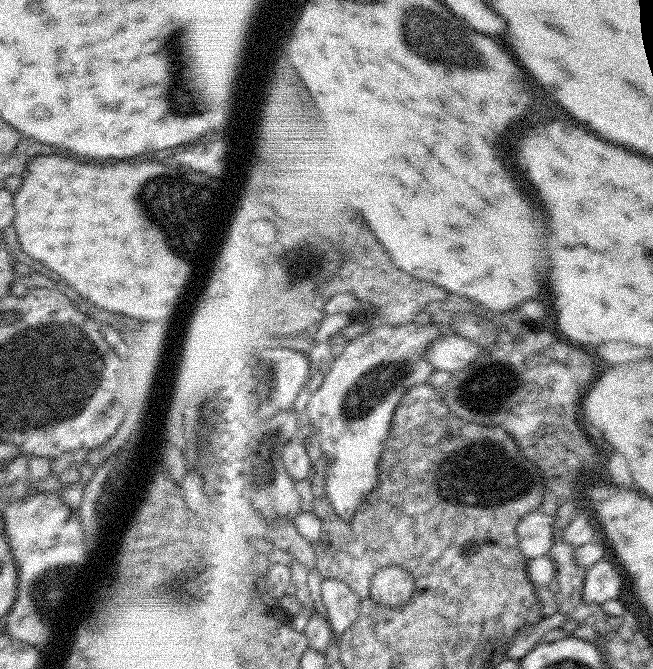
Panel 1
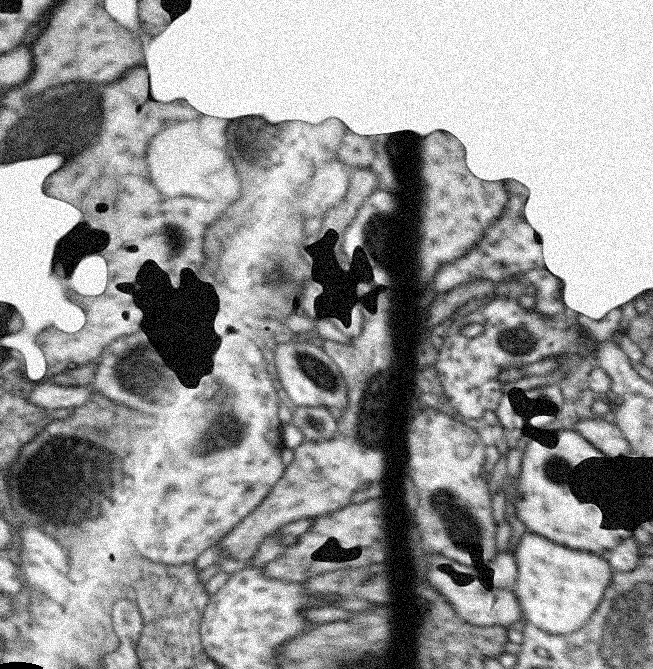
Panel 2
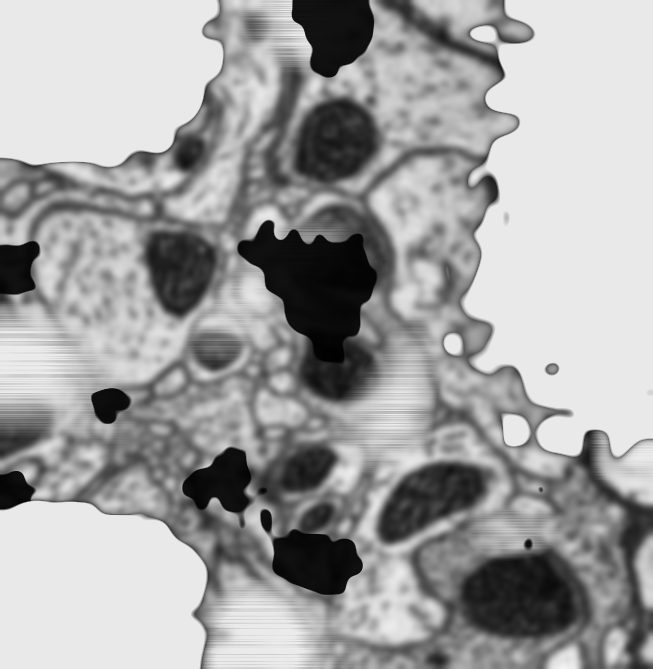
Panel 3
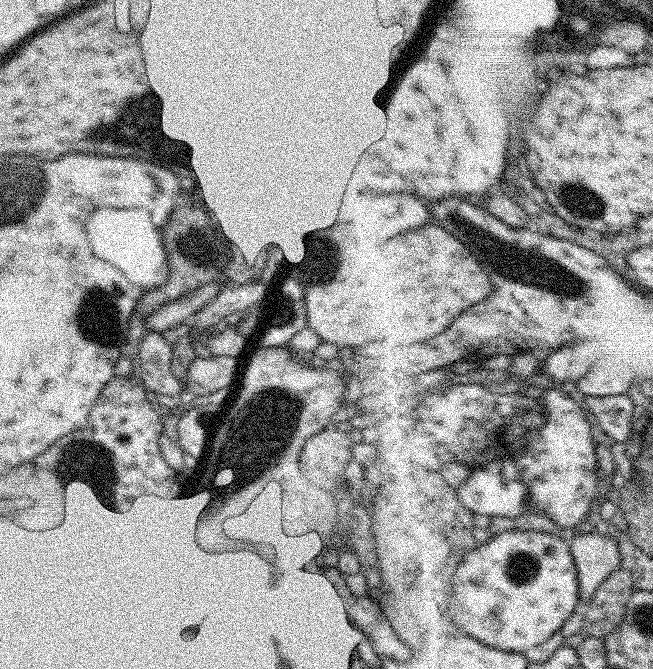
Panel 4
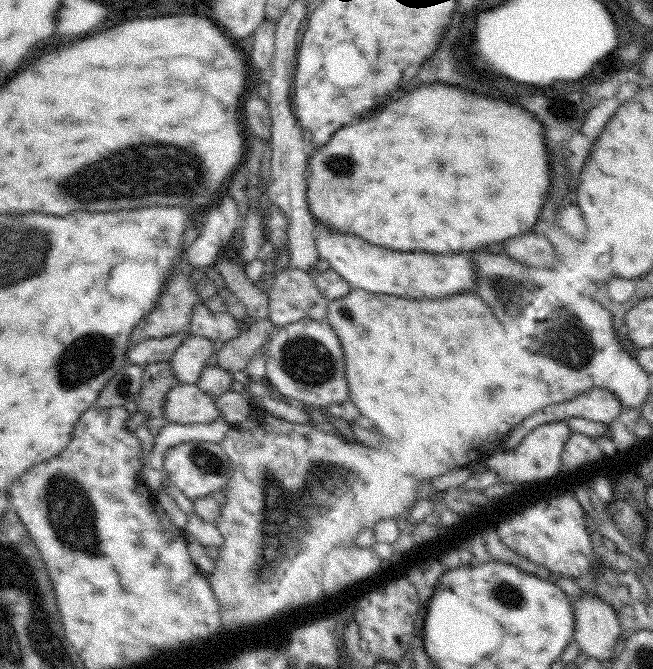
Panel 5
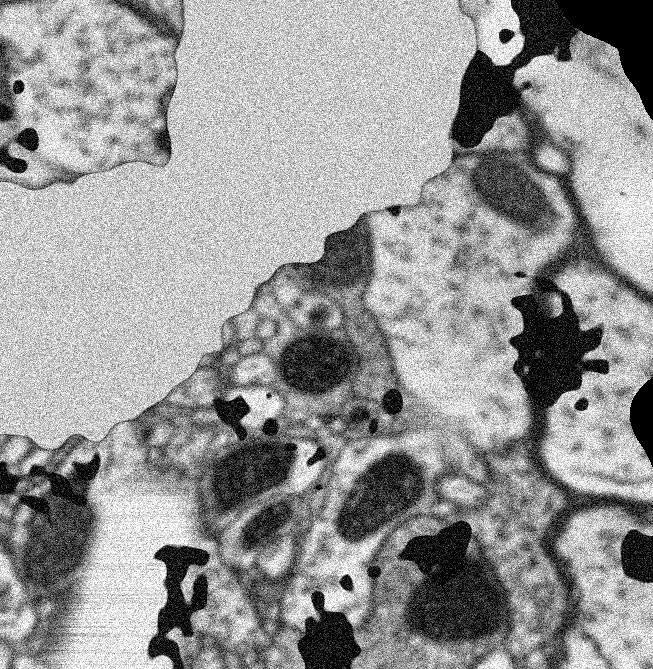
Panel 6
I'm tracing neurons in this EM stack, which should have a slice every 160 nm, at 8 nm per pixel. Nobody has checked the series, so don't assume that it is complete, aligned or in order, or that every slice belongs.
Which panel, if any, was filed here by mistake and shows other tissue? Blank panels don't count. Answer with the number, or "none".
none

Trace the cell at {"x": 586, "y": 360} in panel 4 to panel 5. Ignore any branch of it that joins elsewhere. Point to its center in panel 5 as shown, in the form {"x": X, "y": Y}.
{"x": 537, "y": 458}

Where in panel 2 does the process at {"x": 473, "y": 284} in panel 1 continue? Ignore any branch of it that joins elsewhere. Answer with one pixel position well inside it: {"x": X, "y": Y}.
{"x": 107, "y": 190}

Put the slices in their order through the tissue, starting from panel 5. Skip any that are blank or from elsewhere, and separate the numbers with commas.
5, 4, 2, 3, 6, 1

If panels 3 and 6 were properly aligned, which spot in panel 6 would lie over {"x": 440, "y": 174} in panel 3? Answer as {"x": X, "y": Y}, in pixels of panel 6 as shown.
{"x": 447, "y": 183}

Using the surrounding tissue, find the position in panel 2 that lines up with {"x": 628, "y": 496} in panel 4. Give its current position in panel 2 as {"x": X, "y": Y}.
{"x": 615, "y": 396}

